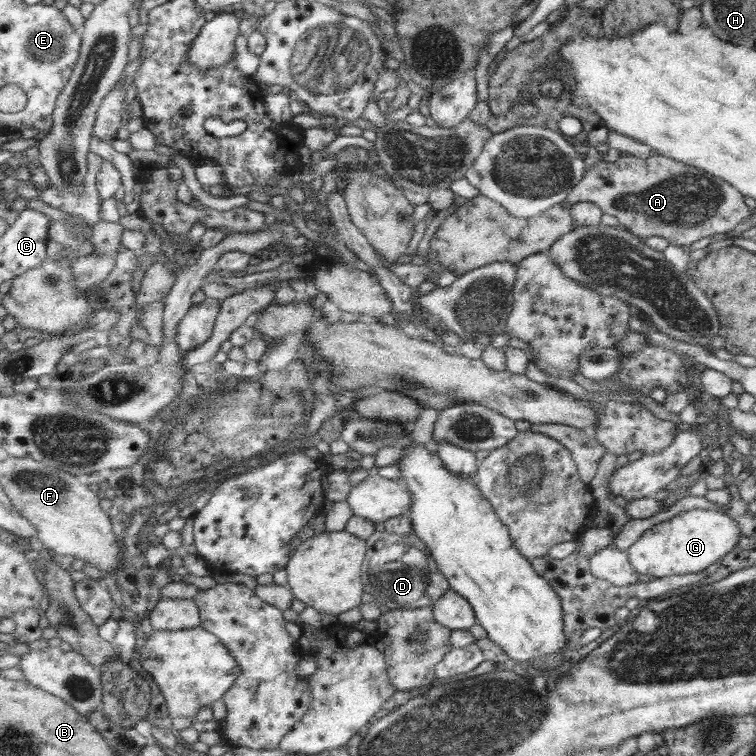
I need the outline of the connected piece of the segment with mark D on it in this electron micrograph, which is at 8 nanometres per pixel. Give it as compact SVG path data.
M386 529L377 530L367 542L368 561L362 581L364 593L370 595L374 603L386 605L390 610L433 607L451 589L431 552L414 533L394 534Z

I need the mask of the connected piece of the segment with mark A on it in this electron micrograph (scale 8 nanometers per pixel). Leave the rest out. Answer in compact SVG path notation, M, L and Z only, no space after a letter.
M621 153L616 161L594 163L583 171L581 179L567 194L566 202L570 205L577 202L591 202L601 209L602 213L616 218L618 226L628 233L641 239L663 238L668 244L680 247L688 246L705 236L721 237L733 230L750 214L750 210L745 206L744 197L721 178L656 153L644 159Z

